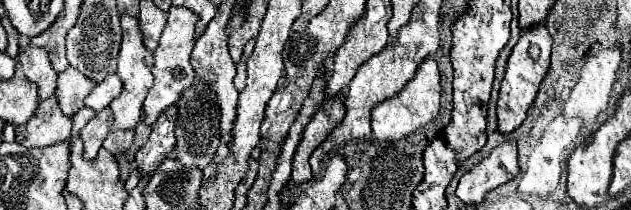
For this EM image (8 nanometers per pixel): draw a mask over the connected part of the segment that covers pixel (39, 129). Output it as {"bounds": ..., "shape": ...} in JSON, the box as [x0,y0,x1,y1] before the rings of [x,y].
{"bounds":[23,96,71,148],"shape":[[[55,96],[41,102],[35,116],[23,126],[23,140],[25,148],[43,148],[53,146],[71,136],[71,118],[63,116]]]}

